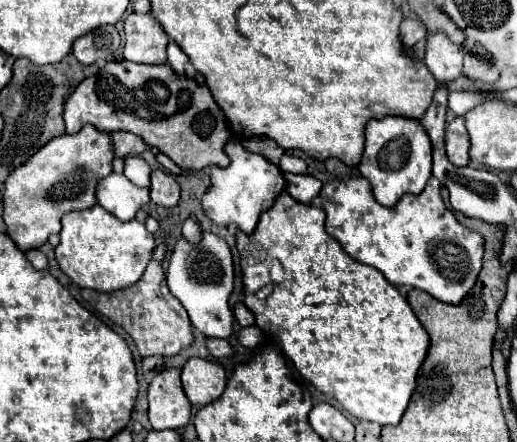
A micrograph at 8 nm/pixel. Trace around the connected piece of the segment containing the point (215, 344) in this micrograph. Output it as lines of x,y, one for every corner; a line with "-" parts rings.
206,339
206,347
216,359
234,355
234,349
232,349
232,345
226,339

